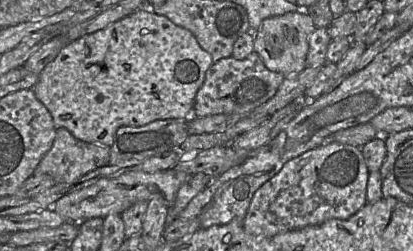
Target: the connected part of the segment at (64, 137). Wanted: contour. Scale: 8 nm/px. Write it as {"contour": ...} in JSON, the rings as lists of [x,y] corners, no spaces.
{"contour":[[[60,127],[56,129],[52,147],[42,157],[33,173],[50,175],[56,183],[74,183],[88,172],[109,165],[109,157],[109,146],[79,140],[66,128]]]}

